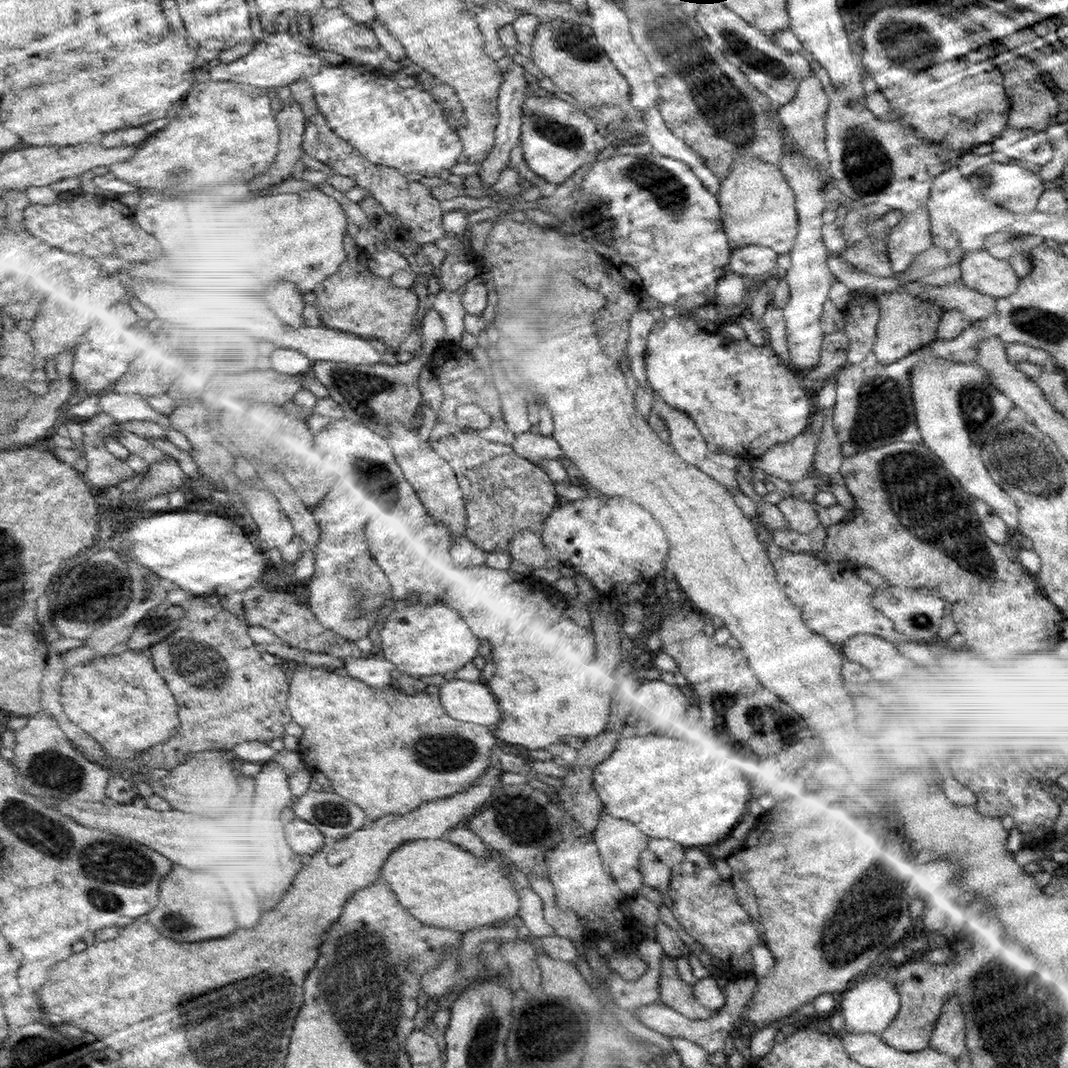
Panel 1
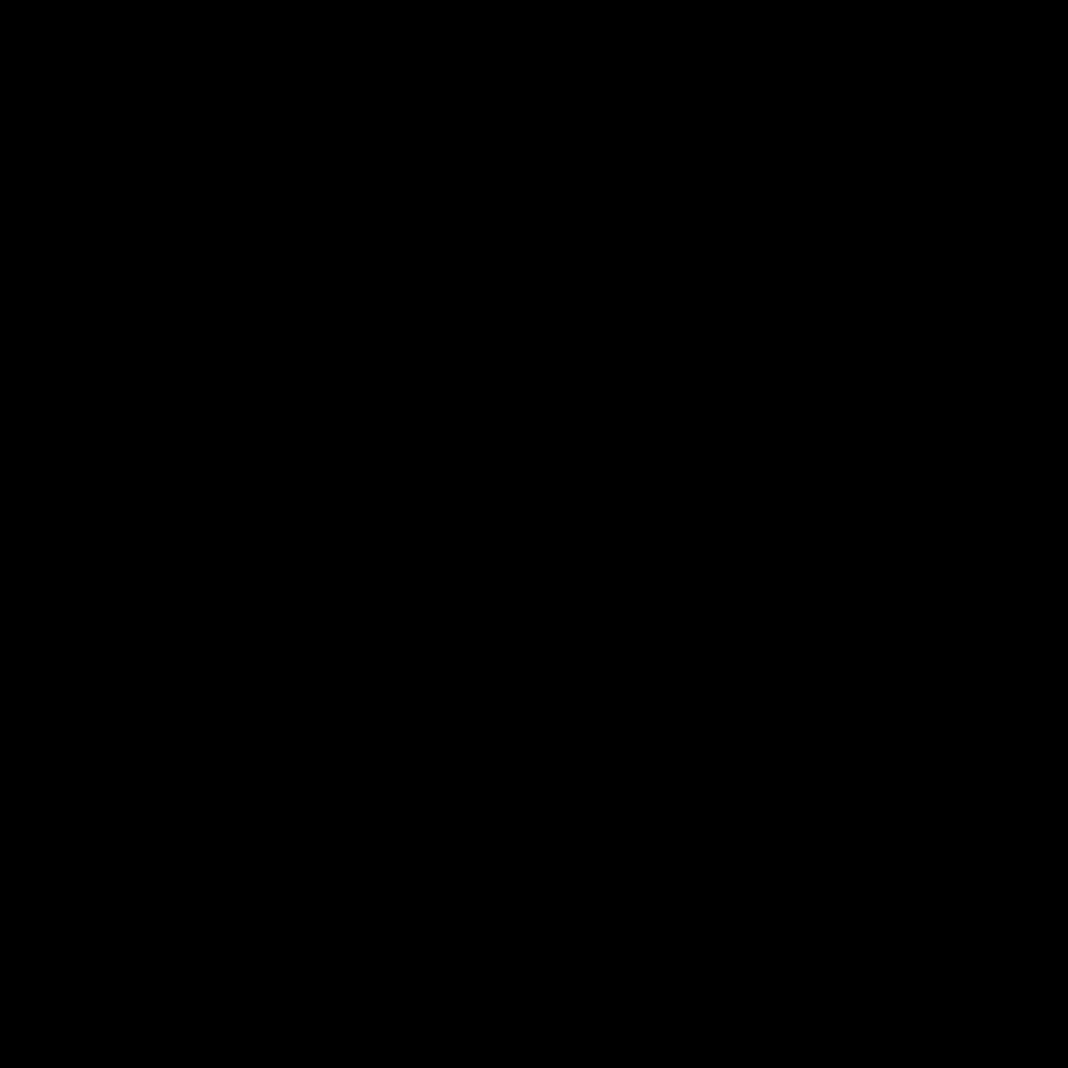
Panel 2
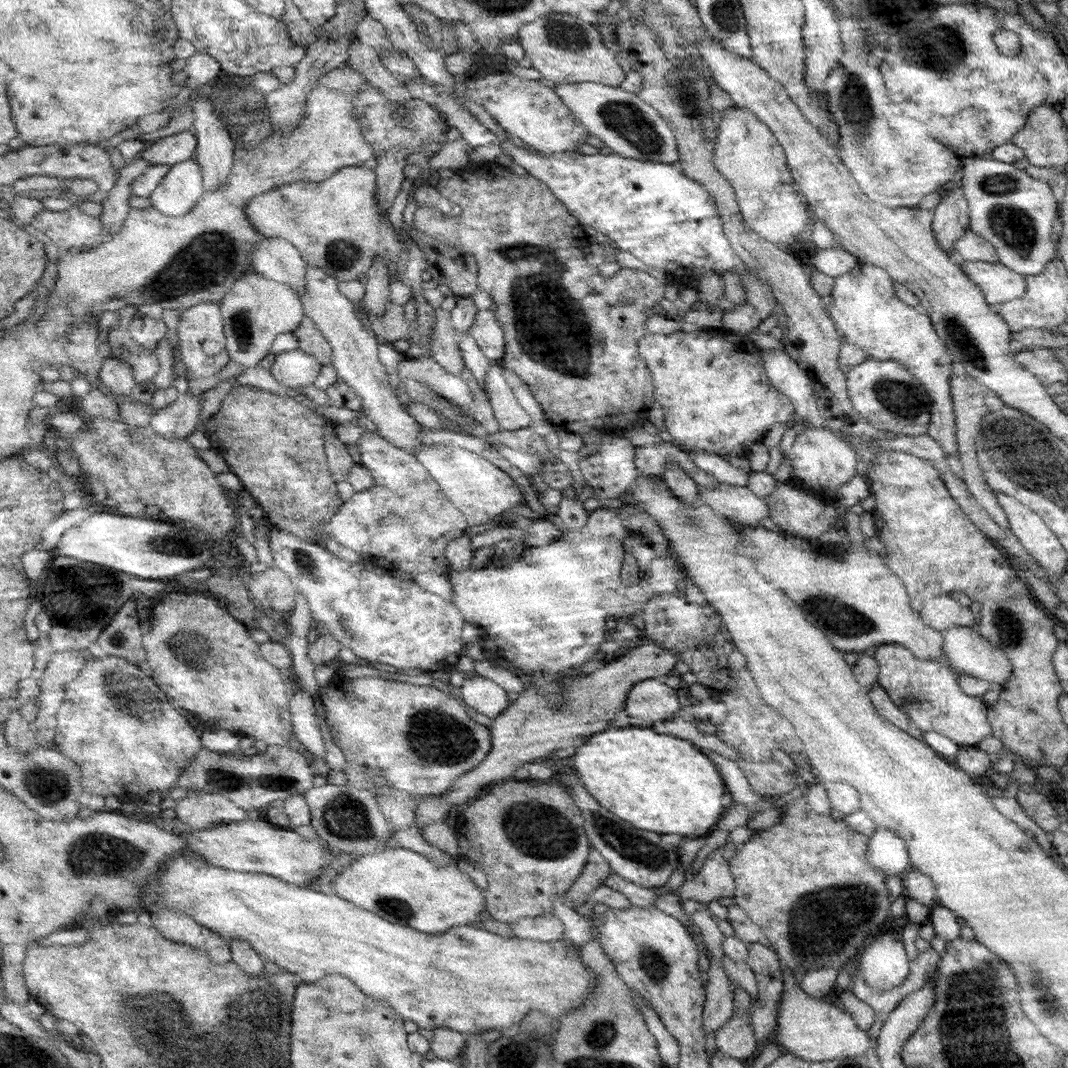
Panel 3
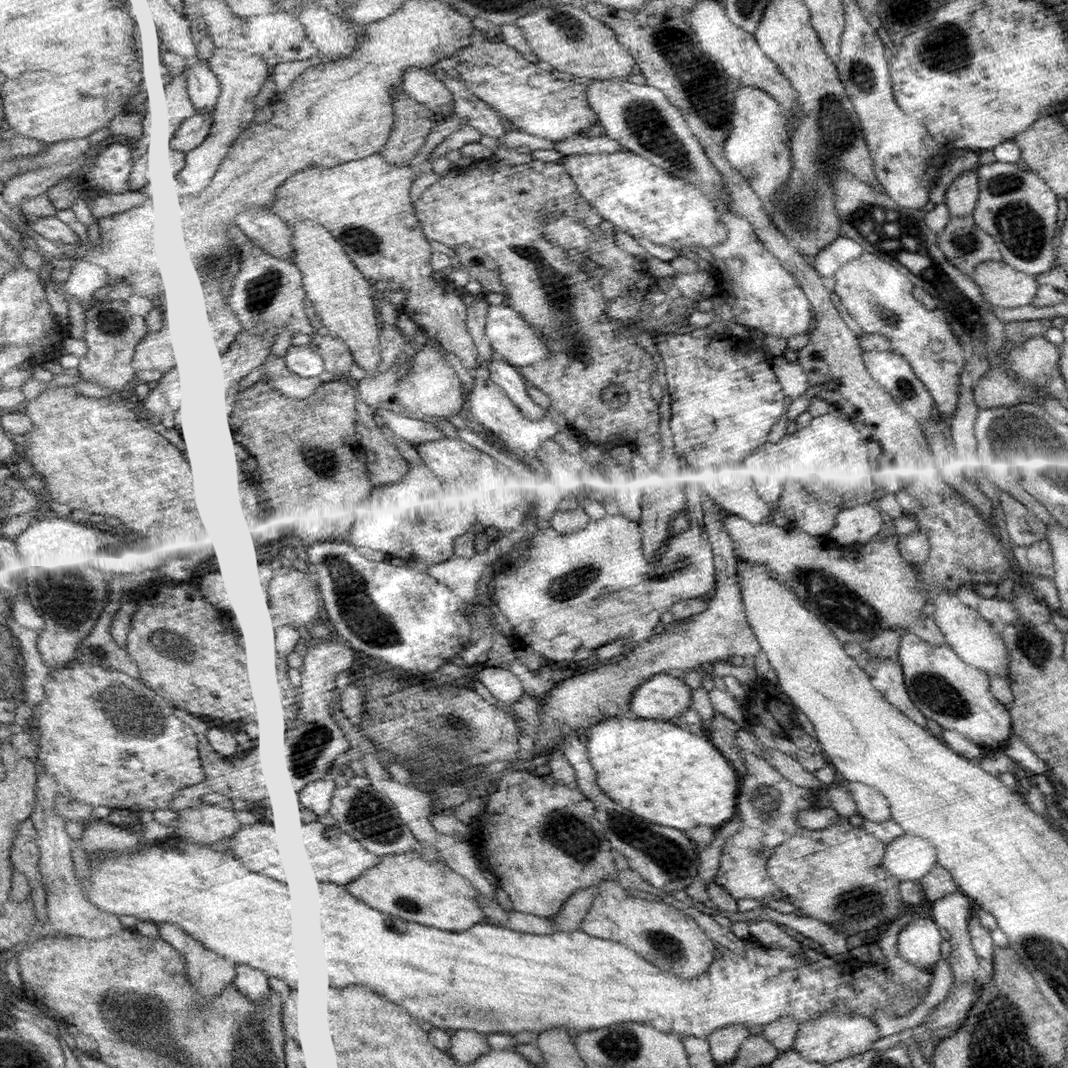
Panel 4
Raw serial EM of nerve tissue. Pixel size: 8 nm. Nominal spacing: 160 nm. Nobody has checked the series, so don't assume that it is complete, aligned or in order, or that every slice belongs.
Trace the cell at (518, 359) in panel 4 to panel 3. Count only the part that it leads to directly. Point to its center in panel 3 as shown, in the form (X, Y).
(488, 330)

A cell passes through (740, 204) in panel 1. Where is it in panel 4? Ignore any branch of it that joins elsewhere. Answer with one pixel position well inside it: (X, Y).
(760, 146)

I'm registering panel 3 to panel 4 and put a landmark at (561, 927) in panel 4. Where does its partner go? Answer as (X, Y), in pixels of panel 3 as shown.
(540, 930)

